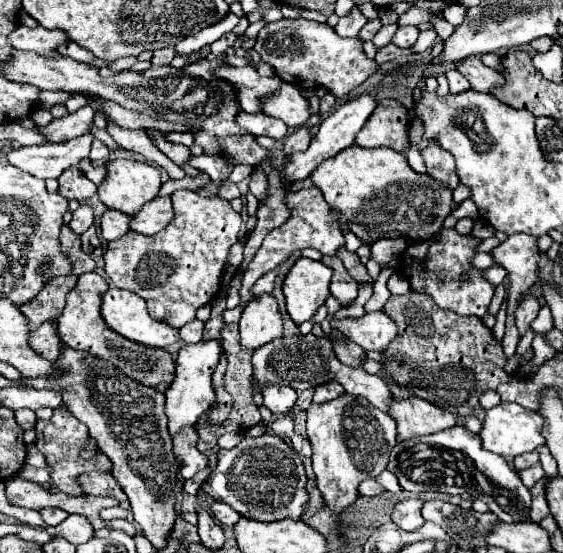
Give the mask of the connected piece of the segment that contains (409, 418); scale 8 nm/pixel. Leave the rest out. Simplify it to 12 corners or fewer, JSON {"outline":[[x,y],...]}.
{"outline":[[391,398],[397,438],[447,430],[457,416],[421,398]]}

